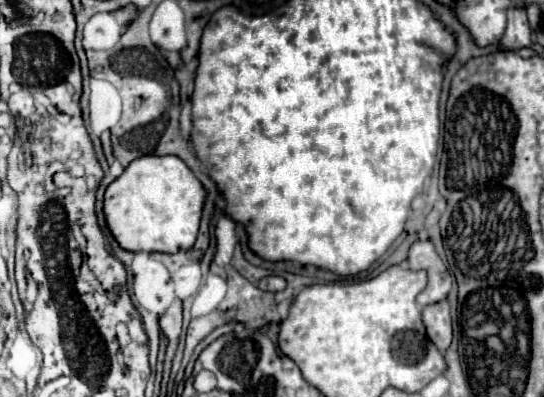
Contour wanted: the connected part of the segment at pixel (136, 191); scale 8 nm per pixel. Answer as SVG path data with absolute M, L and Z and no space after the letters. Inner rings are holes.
M141 156L105 192L105 218L121 248L131 252L179 252L193 248L207 190L179 156Z

